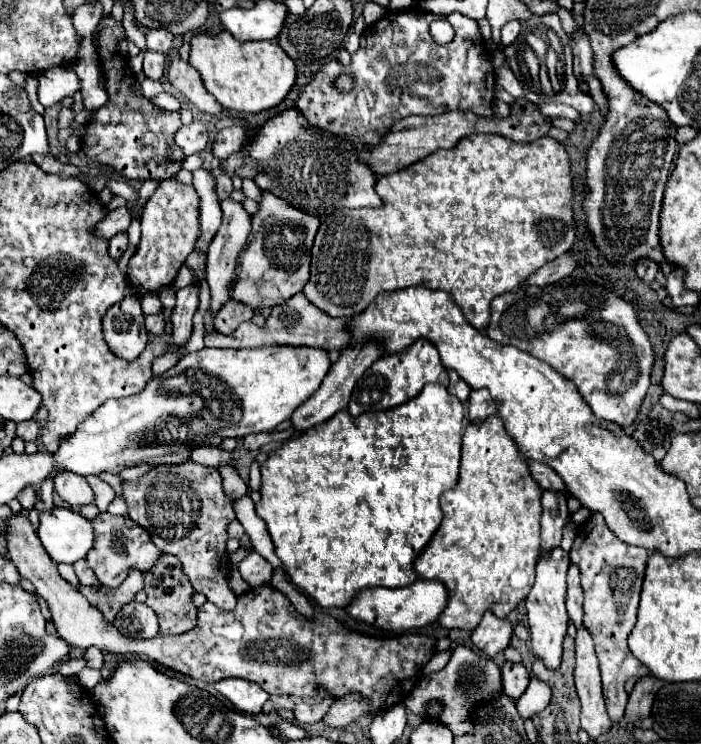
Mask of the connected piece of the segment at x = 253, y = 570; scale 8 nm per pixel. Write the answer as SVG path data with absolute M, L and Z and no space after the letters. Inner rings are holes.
M251 551L247 555L247 559L243 559L239 563L239 573L249 583L249 587L259 587L259 585L269 585L271 583L273 567L259 553Z

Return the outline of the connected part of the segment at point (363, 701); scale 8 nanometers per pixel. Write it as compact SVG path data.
M347 693L333 701L323 723L329 727L345 727L363 715L369 715L369 699L361 693Z

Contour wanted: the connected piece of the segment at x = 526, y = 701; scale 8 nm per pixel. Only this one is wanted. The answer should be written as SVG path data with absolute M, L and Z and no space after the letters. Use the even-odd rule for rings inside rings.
M533 675L527 691L517 701L517 707L519 707L519 713L523 715L523 719L531 719L535 713L543 711L543 707L547 707L549 697L551 697L551 689Z

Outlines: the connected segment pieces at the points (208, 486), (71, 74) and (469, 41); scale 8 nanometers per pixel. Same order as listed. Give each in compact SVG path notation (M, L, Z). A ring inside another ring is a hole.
M191 461L159 465L139 481L123 481L123 497L129 505L129 517L149 531L163 553L171 553L183 563L193 589L221 609L233 609L237 595L227 585L231 569L225 559L225 541L227 525L235 519L235 513L231 499L223 493L219 471Z
M55 66L43 72L37 77L39 79L37 97L45 109L57 105L61 99L69 95L75 95L81 89L81 81L71 67Z
M419 7L407 9L407 11L389 11L379 19L377 23L369 25L365 33L361 35L361 47L351 57L351 63L343 67L337 61L325 61L321 69L315 73L313 81L301 89L297 99L297 109L303 113L303 117L315 127L331 131L335 135L347 135L357 137L359 141L373 145L379 141L383 131L395 121L403 119L407 115L439 115L443 111L459 109L459 111L475 111L479 117L491 117L491 103L495 97L495 73L491 67L491 61L485 51L485 43L481 39L477 21L461 15L451 13L445 17L453 29L455 39L447 45L439 45L433 41L429 33L431 21L435 21L433 13L425 13ZM339 75L351 75L353 77L353 89L351 91L339 91L335 87L335 79Z

